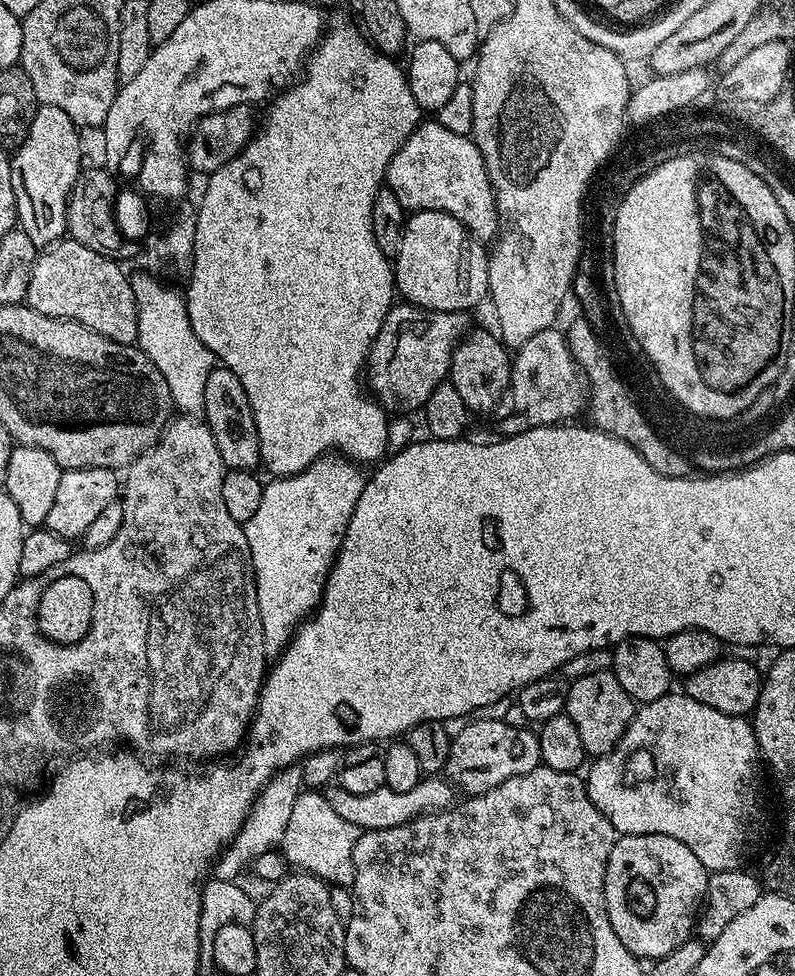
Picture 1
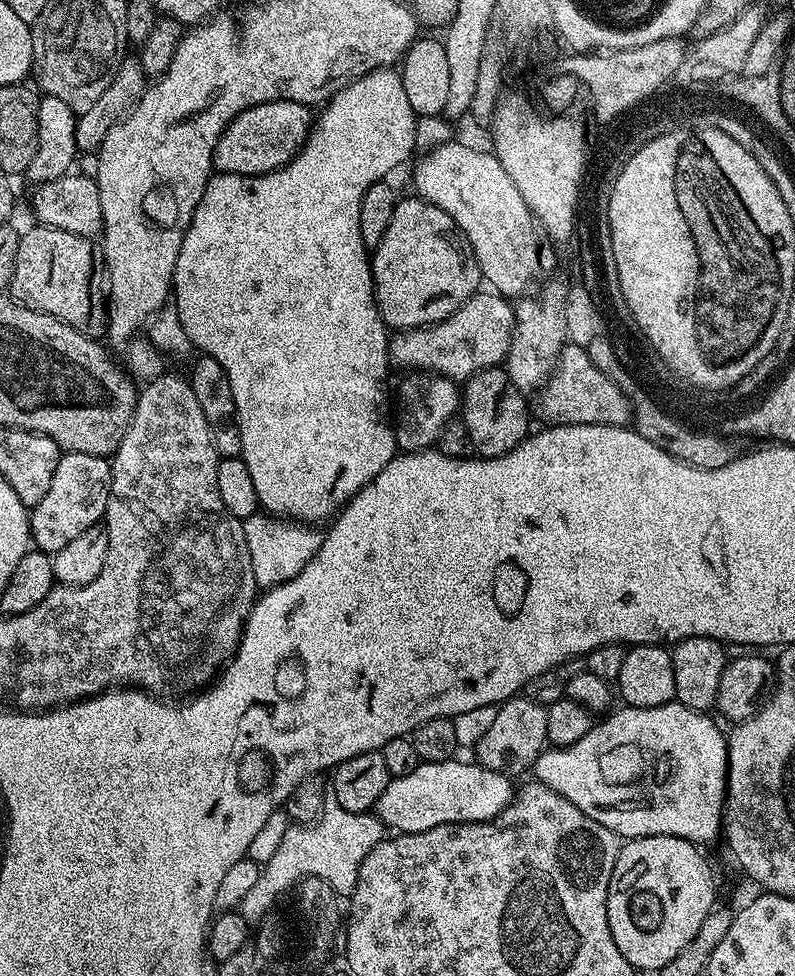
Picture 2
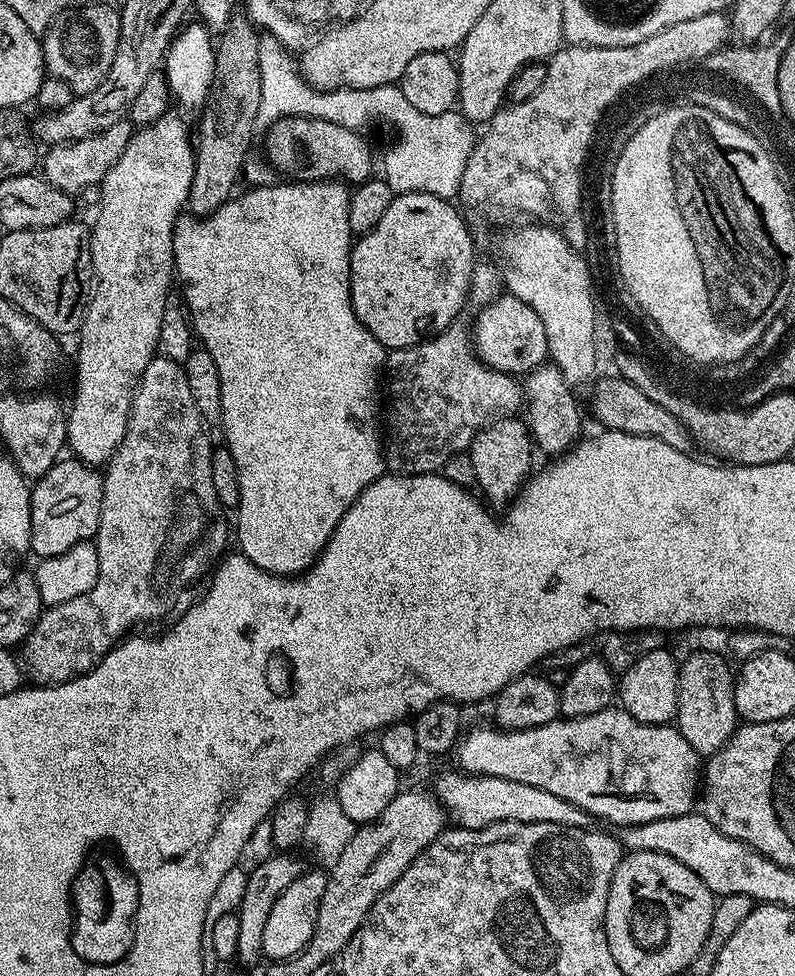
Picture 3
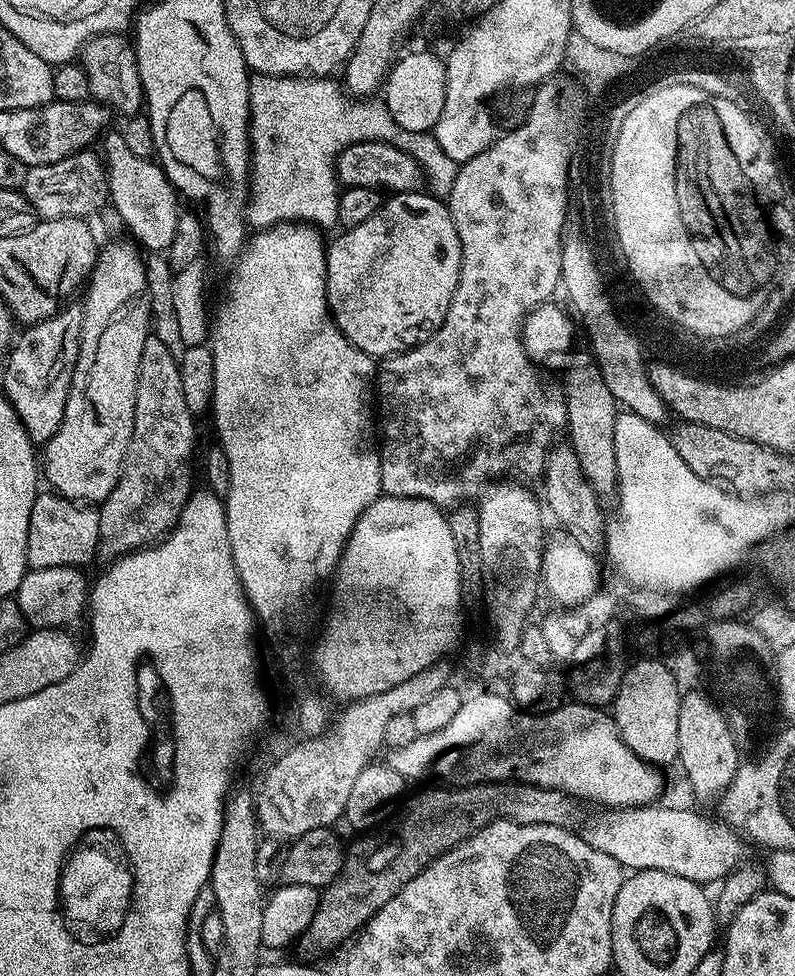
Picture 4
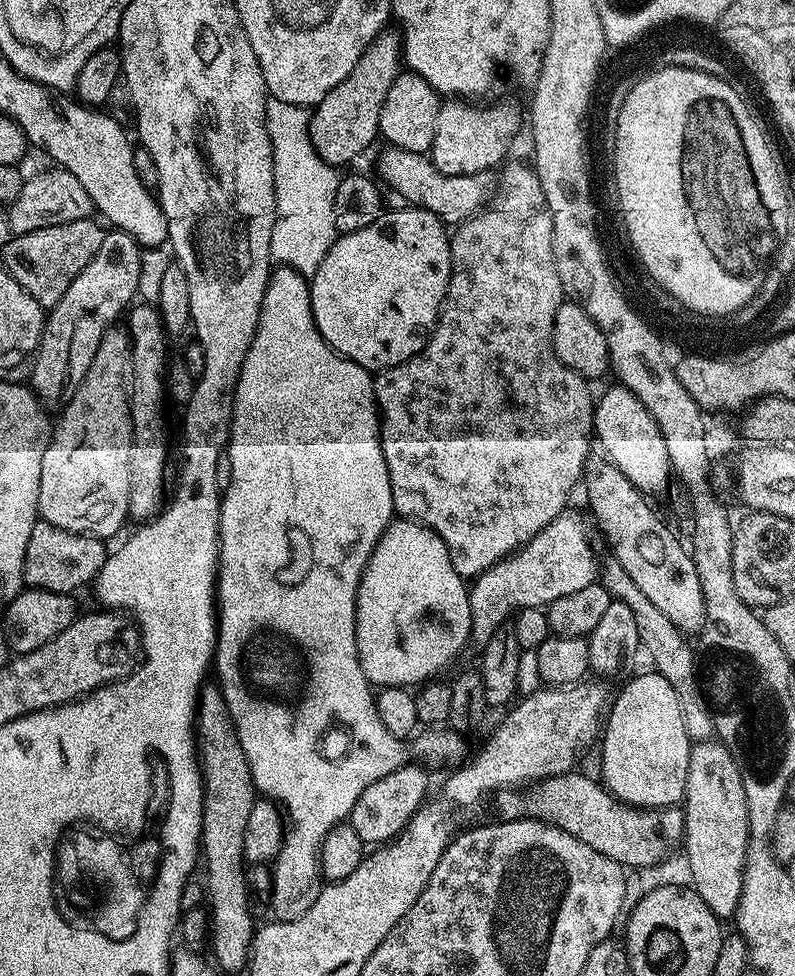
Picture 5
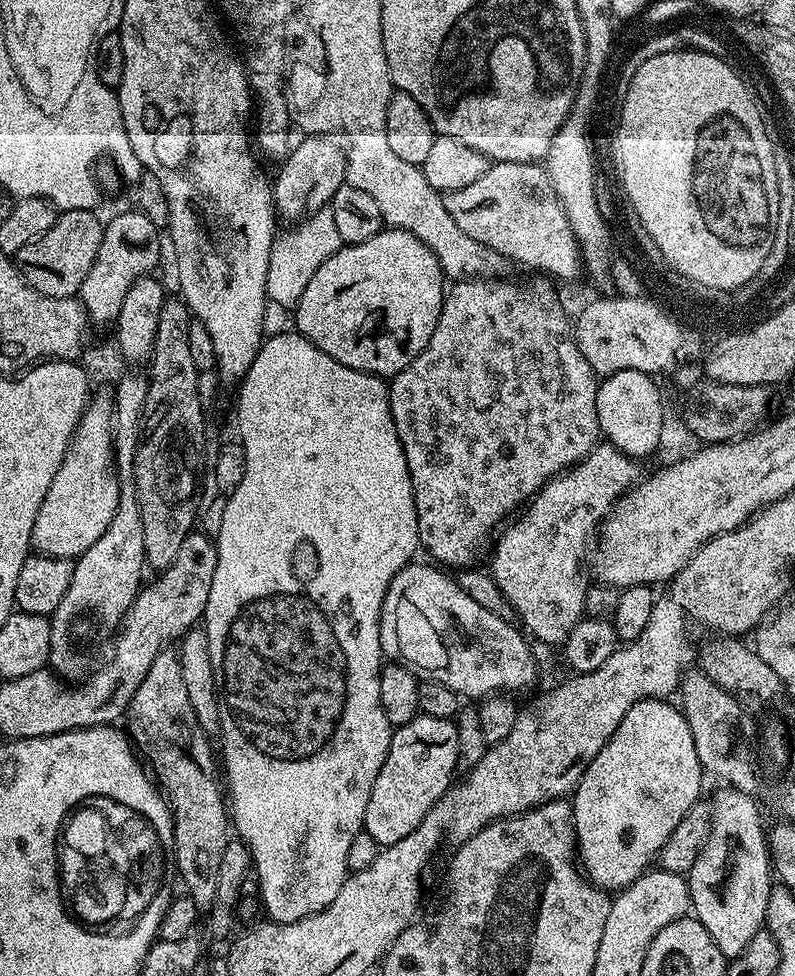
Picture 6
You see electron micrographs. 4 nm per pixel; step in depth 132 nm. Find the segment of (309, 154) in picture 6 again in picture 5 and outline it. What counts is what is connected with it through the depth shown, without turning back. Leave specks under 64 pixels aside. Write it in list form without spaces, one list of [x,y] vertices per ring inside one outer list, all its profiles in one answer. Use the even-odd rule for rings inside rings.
[[[386,30],[376,37],[358,65],[326,94],[322,102],[315,105],[308,121],[308,133],[317,156],[335,168],[342,167],[360,155],[379,137],[382,103],[387,91],[393,86],[394,78],[402,71],[402,41],[399,35]]]

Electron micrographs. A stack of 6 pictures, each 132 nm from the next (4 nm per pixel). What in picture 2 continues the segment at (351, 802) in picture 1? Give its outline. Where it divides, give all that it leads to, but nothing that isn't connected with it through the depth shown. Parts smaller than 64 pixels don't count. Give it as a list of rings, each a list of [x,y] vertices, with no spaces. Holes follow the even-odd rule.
[[[461,758],[442,762],[421,762],[410,774],[391,777],[382,790],[374,809],[384,823],[385,829],[393,833],[425,832],[439,824],[481,824],[492,820],[509,804],[514,787],[507,775],[484,768],[478,762],[467,764]]]

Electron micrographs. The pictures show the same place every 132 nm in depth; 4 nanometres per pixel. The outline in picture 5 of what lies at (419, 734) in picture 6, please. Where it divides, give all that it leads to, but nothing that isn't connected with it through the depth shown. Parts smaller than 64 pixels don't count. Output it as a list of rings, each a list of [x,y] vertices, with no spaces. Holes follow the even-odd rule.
[[[409,762],[403,768],[386,774],[386,778],[378,778],[378,782],[366,786],[358,802],[354,802],[354,810],[348,815],[347,823],[352,825],[354,834],[358,834],[366,846],[383,846],[395,840],[421,804],[425,803],[429,795],[428,776],[423,767],[415,768],[414,764]]]

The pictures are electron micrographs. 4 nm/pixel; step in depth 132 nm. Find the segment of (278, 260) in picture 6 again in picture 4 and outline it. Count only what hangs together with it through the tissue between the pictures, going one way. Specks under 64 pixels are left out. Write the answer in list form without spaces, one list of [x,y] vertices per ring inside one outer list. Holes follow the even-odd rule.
[[[262,76],[250,79],[250,131],[252,134],[252,167],[250,169],[250,195],[246,220],[253,229],[267,230],[278,224],[299,222],[317,229],[336,228],[336,157],[344,148],[358,142],[382,142],[401,148],[424,172],[424,179],[431,195],[447,198],[454,186],[456,161],[447,157],[438,146],[432,132],[407,132],[394,122],[390,110],[380,98],[353,98],[332,78],[315,76]]]

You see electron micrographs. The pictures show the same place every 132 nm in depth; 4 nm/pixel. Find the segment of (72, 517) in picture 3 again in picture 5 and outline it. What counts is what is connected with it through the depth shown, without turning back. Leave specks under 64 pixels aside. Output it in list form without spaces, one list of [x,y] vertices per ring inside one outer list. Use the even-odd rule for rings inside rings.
[[[37,519],[34,530],[30,530],[30,542],[26,542],[25,585],[65,594],[75,593],[75,588],[80,588],[83,584],[91,585],[108,561],[109,549],[104,548],[104,544],[101,537],[74,534],[70,530],[62,530],[58,526],[50,526],[50,522]]]

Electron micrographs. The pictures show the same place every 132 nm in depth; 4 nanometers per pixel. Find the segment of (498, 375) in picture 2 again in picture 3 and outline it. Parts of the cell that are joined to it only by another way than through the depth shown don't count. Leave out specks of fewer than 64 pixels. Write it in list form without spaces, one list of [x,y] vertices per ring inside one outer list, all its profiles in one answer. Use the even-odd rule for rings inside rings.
[[[510,415],[491,421],[473,438],[472,445],[467,450],[470,462],[474,462],[475,487],[489,505],[507,505],[533,471],[534,441],[532,433],[528,431],[528,425],[523,419],[516,419],[520,418]]]

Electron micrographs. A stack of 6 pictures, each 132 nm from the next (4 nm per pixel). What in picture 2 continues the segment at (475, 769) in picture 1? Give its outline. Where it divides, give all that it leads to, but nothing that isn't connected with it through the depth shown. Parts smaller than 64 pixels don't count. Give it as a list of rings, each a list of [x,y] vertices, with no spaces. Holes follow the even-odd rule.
[[[517,694],[499,705],[495,712],[492,725],[481,734],[480,741],[476,744],[475,759],[484,768],[495,772],[513,774],[512,772],[524,772],[527,768],[529,771],[548,744],[547,707],[527,695]]]

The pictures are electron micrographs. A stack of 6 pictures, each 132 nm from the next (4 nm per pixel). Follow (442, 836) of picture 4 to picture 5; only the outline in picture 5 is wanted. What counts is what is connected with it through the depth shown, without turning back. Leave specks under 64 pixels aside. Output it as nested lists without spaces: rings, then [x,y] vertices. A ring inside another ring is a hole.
[[[573,770],[568,773],[567,776],[555,776],[549,780],[540,781],[539,785],[533,787],[528,791],[520,790],[501,790],[495,793],[494,801],[496,800],[496,808],[500,811],[498,814],[500,820],[523,820],[525,818],[531,818],[533,820],[542,820],[545,824],[554,824],[557,828],[561,828],[566,834],[570,834],[574,838],[578,838],[578,842],[586,842],[586,846],[590,846],[590,850],[598,850],[598,854],[606,854],[606,858],[610,858],[614,862],[623,864],[625,869],[632,870],[632,868],[652,868],[655,864],[660,864],[672,851],[681,847],[684,839],[684,810],[683,807],[673,806],[670,808],[634,808],[631,804],[622,804],[607,788],[604,787],[603,783],[591,780],[588,776],[579,776],[579,771]]]

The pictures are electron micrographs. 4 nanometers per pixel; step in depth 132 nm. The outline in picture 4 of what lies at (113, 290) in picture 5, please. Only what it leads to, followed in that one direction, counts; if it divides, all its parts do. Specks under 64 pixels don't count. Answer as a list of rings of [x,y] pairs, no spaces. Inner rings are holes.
[[[65,306],[54,316],[27,325],[24,333],[15,337],[14,347],[6,357],[8,365],[4,368],[2,394],[14,406],[33,445],[48,444],[62,426],[62,414],[66,410],[66,398],[70,394],[74,366],[78,362],[82,321],[83,307]]]

